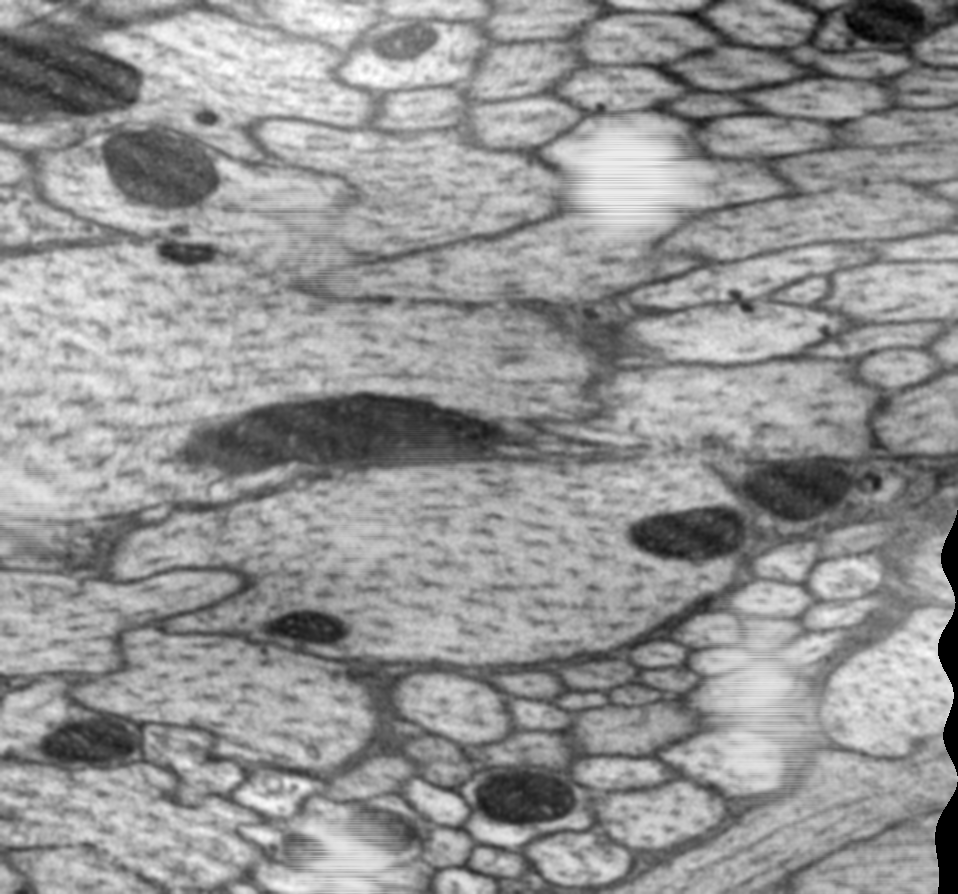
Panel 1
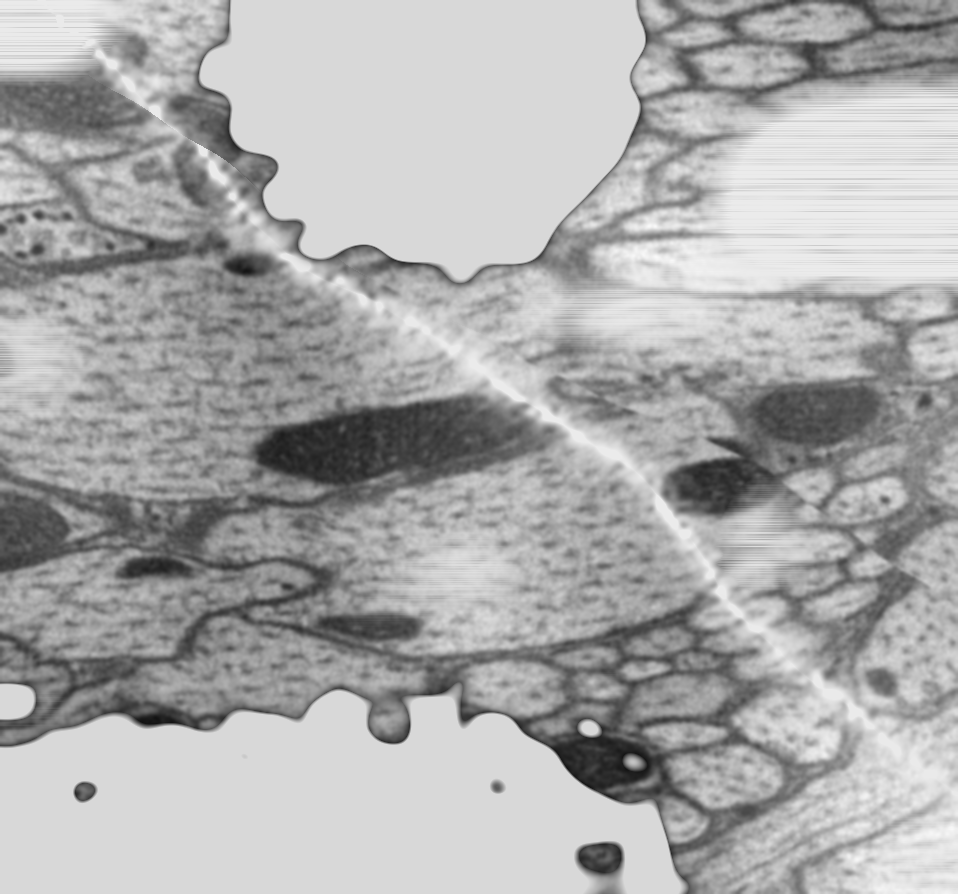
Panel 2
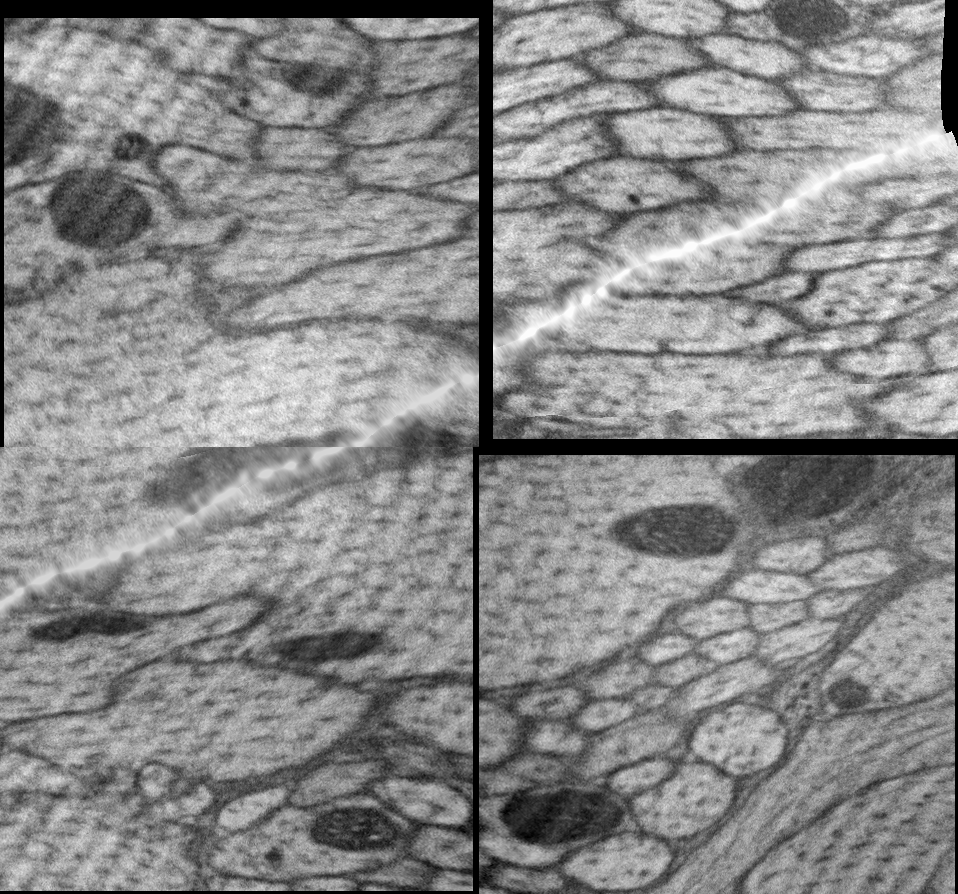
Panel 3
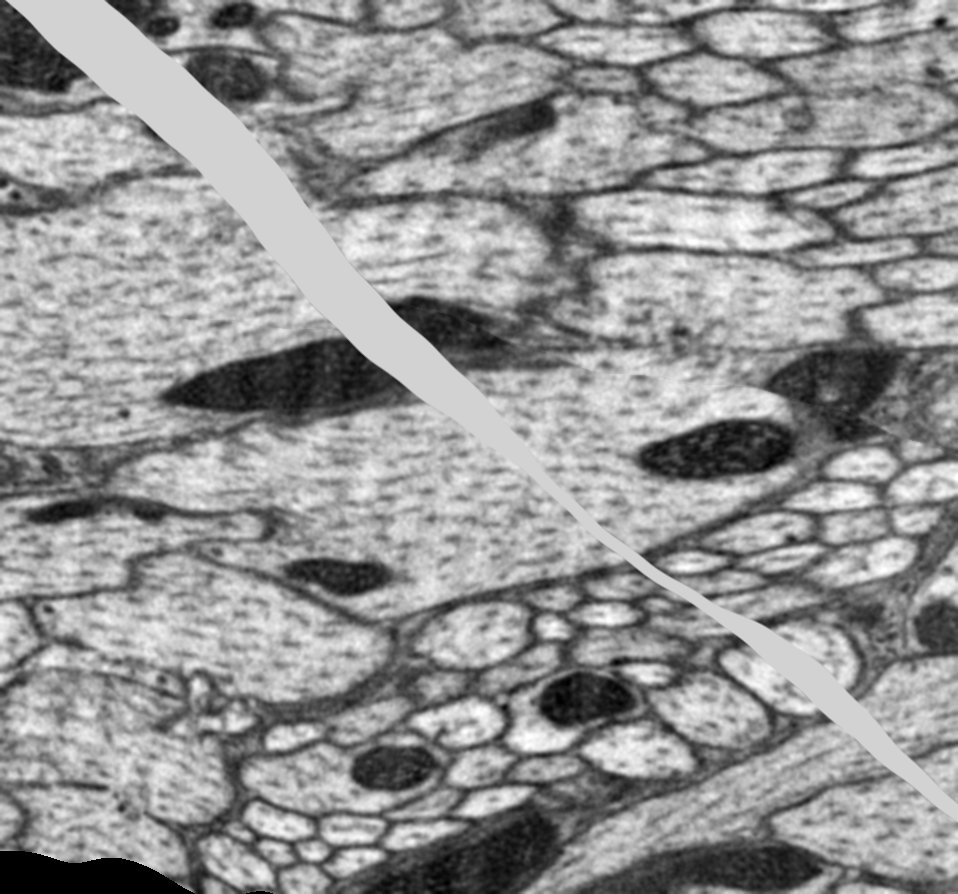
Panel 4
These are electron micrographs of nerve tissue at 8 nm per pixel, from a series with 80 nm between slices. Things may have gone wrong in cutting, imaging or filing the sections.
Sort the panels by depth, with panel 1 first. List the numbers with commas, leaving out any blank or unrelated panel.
1, 2, 3, 4

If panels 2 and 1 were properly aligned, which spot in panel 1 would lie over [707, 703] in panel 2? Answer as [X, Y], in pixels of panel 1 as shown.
[629, 739]

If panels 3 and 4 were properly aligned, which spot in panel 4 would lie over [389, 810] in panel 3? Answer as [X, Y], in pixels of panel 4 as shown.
[442, 741]

